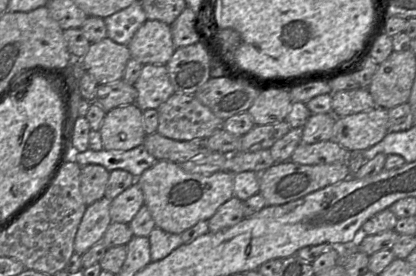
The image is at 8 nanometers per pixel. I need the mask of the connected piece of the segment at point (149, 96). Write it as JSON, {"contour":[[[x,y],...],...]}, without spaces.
{"contour":[[[143,65],[133,86],[137,91],[135,104],[142,111],[157,109],[175,93],[166,65]]]}

